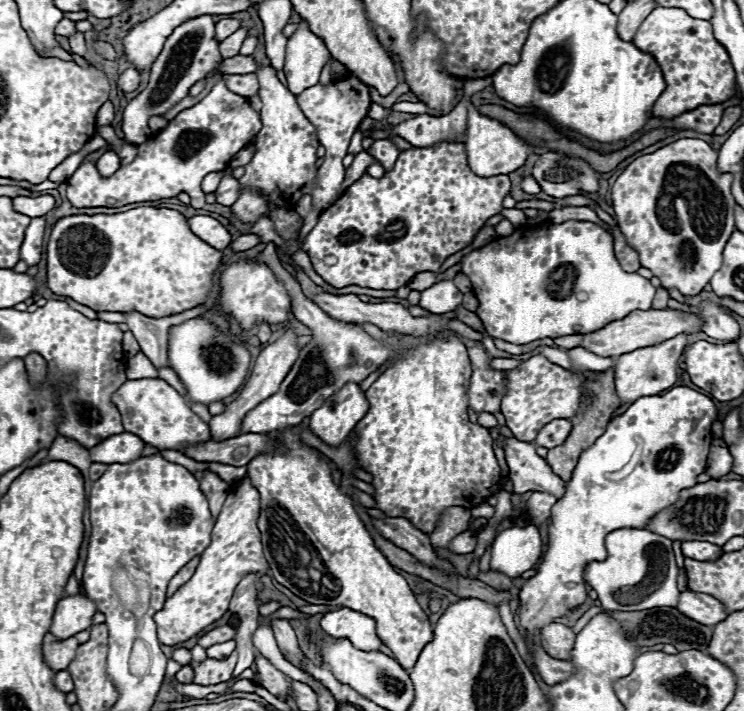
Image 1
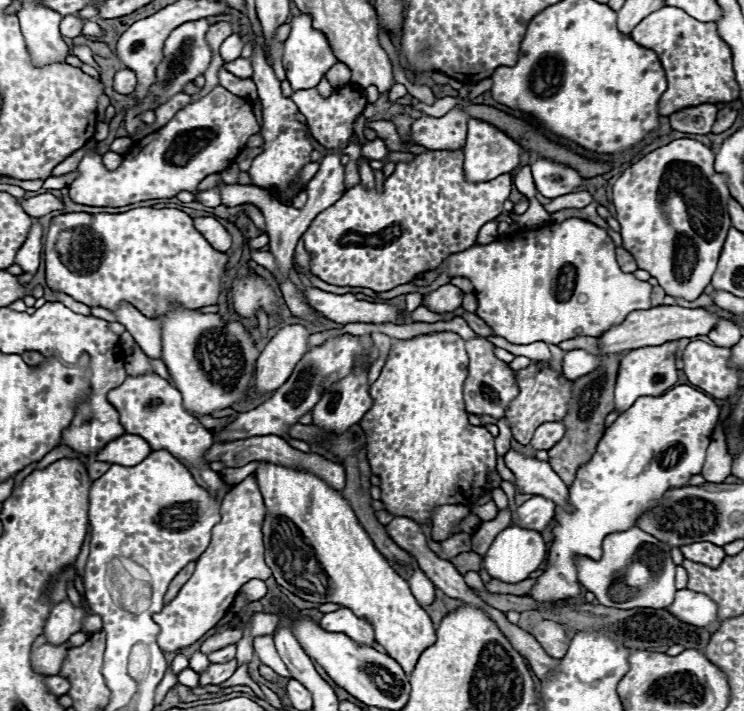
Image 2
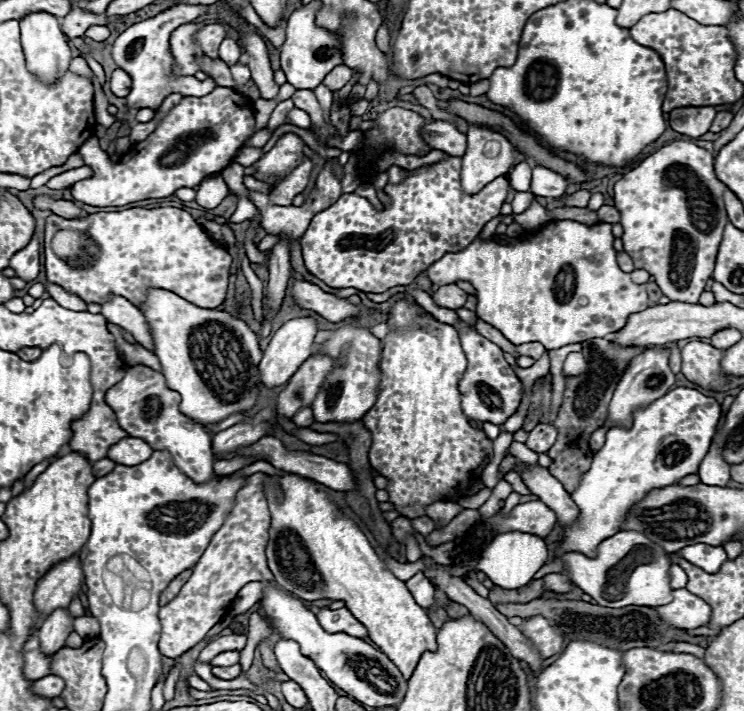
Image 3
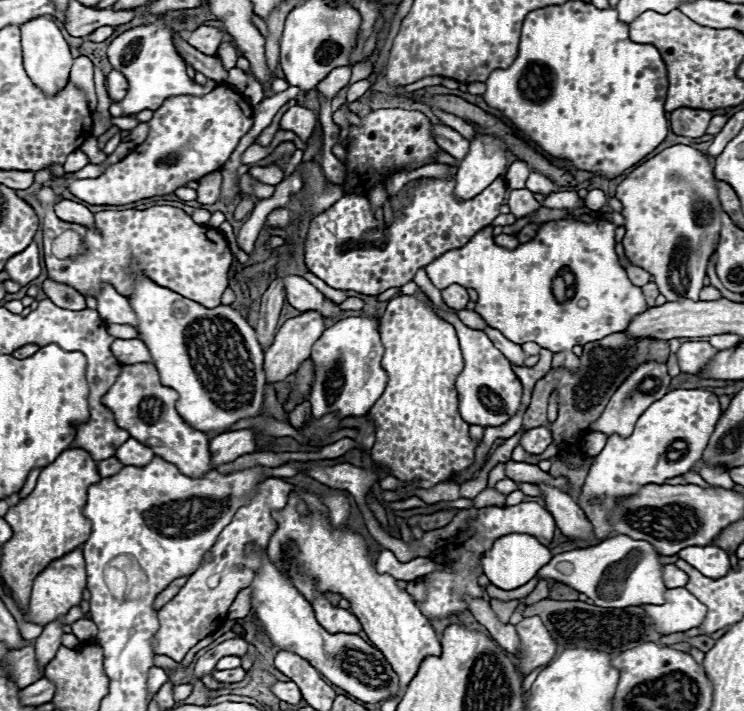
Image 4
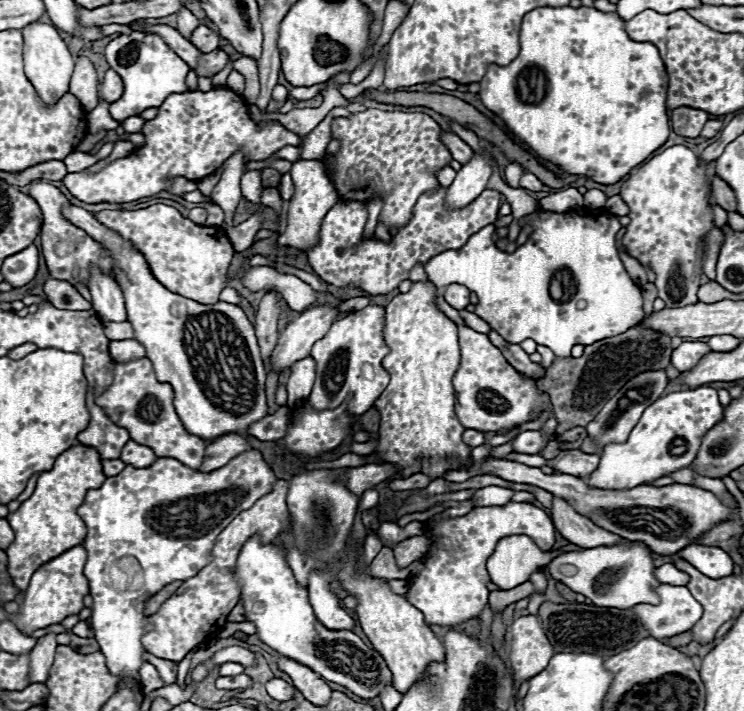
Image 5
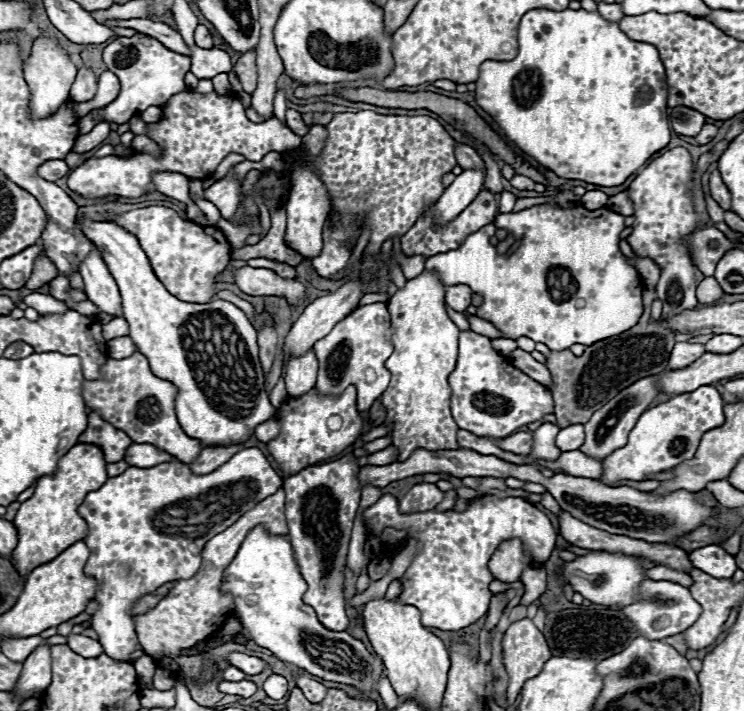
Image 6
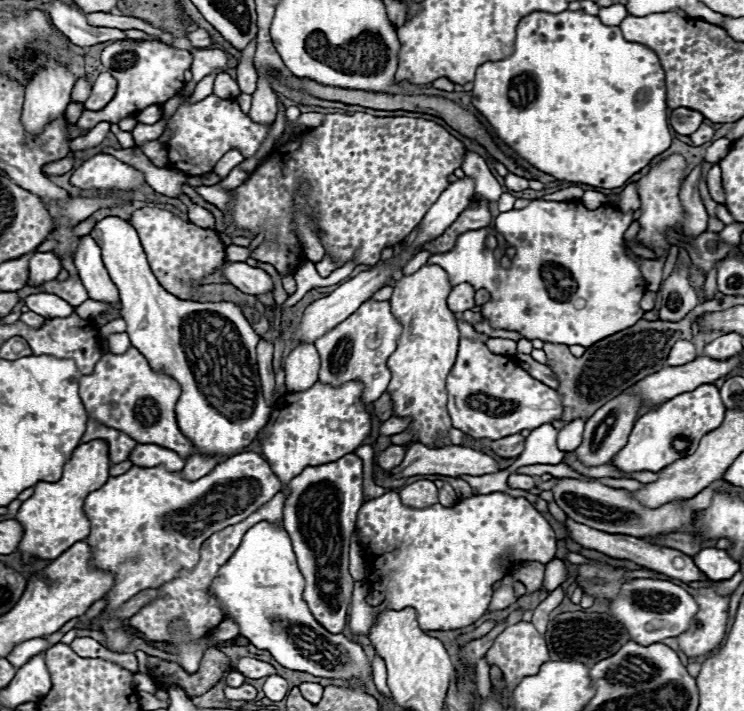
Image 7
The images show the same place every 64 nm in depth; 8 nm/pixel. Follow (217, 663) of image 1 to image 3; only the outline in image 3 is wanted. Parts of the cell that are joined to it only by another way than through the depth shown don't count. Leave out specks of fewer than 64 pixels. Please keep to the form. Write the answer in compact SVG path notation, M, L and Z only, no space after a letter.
M240 664L234 666L228 666L228 668L212 668L212 674L220 680L231 680L236 678L241 672Z

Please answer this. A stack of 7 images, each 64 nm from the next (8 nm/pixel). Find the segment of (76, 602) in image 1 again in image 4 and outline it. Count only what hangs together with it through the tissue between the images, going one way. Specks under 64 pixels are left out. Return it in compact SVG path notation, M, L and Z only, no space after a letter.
M56 620L56 622L50 622L44 626L44 632L34 640L34 648L36 648L36 662L40 666L40 670L46 668L46 664L54 658L56 650L62 646L60 644L60 636L64 634L62 632L62 622Z

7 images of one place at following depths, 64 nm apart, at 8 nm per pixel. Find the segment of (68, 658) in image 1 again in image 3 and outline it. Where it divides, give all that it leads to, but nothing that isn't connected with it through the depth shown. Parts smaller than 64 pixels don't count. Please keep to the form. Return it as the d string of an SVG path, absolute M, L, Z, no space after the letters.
M32 636L26 644L24 644L24 678L28 680L36 680L36 678L44 678L50 674L50 662L52 662L52 656L44 656L40 652L40 646L38 646L38 638Z

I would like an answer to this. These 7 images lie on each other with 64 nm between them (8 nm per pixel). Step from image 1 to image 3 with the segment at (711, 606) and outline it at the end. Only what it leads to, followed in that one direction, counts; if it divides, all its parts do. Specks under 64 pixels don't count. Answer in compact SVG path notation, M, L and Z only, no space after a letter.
M686 588L672 590L672 602L666 606L656 606L654 608L664 622L670 626L680 626L682 630L692 630L706 626L710 620L712 608Z

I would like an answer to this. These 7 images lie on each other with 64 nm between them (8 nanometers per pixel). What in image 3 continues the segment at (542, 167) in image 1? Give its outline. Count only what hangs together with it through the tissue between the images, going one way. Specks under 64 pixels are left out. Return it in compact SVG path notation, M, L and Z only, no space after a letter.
M534 166L532 170L532 184L530 184L530 190L536 194L536 196L544 196L544 198L558 198L562 194L566 194L570 186L570 180L548 170L548 168L542 168L542 166Z

